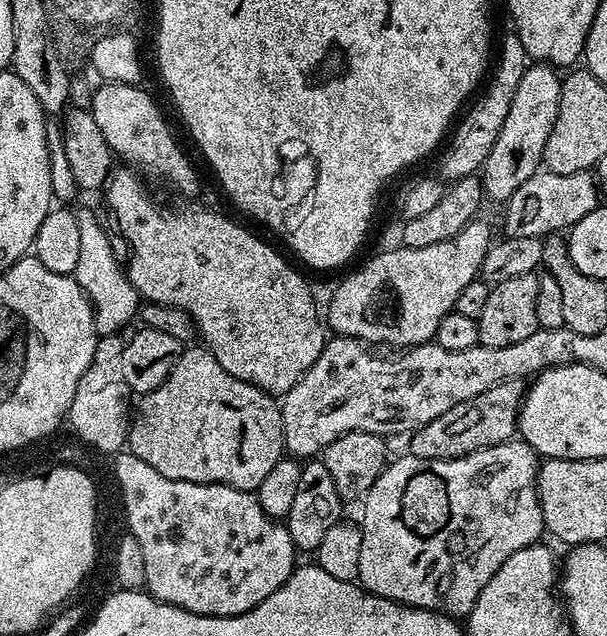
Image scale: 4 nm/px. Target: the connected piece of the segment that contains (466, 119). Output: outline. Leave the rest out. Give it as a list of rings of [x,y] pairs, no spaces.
[[[507,32],[500,46],[498,43],[497,58],[498,54],[499,63],[496,66],[494,63],[493,69],[490,71],[489,81],[486,83],[486,86],[488,85],[487,91],[483,95],[480,93],[470,103],[470,106],[472,105],[471,111],[469,111],[469,106],[469,109],[458,119],[457,125],[450,131],[449,137],[446,139],[447,151],[444,152],[443,159],[439,162],[440,172],[438,171],[438,173],[448,183],[454,184],[461,178],[469,178],[482,171],[489,152],[493,152],[493,144],[497,144],[497,135],[501,132],[501,127],[505,125],[505,116],[509,116],[509,108],[513,104],[517,84],[521,84],[521,76],[528,68],[529,59],[525,48],[513,32]]]

